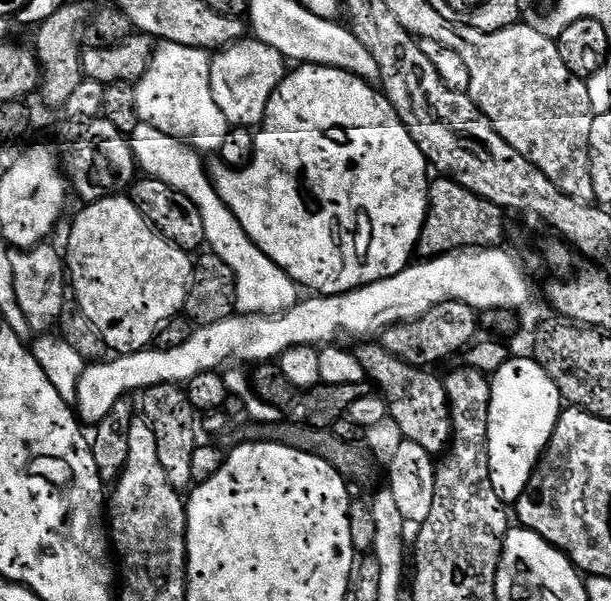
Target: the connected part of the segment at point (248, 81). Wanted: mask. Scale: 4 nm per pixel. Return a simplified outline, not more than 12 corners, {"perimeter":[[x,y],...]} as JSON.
{"perimeter":[[247,37],[211,61],[216,105],[254,129],[288,74],[276,49]]}

